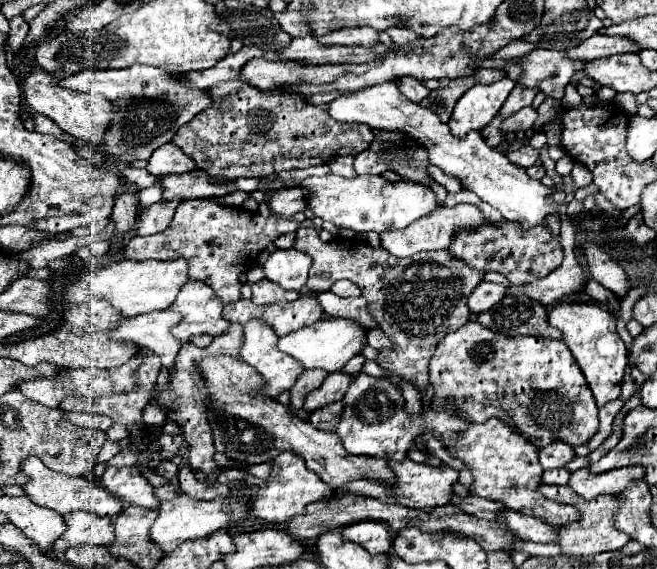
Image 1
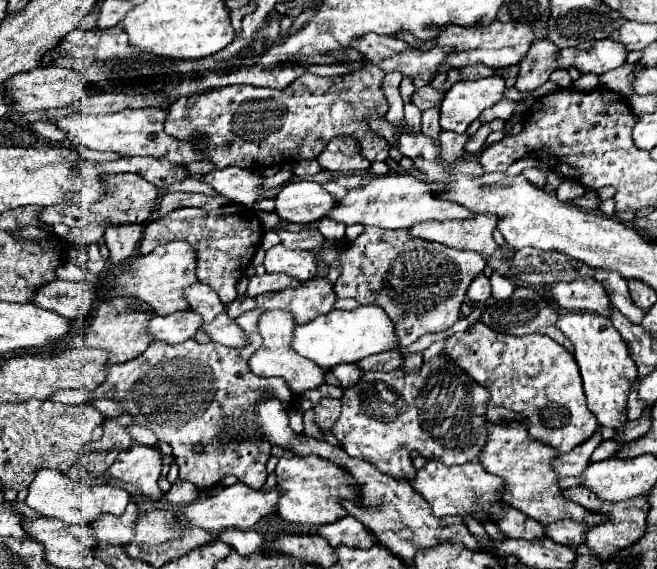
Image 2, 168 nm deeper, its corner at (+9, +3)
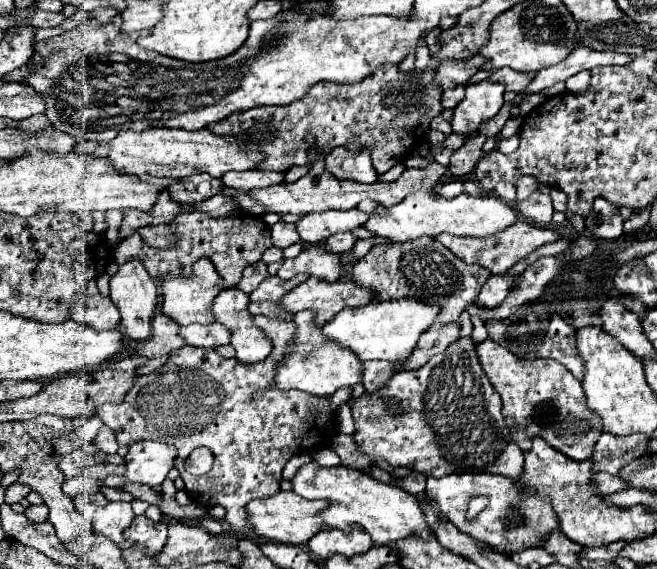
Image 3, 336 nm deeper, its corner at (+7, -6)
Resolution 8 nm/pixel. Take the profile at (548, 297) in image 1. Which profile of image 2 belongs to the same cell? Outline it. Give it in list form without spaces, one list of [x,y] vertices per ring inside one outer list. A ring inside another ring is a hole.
[[[590,276],[578,278],[570,284],[558,282],[550,286],[554,304],[572,310],[572,312],[598,312],[604,318],[612,316],[612,302],[608,300],[608,294],[600,282],[596,282]]]

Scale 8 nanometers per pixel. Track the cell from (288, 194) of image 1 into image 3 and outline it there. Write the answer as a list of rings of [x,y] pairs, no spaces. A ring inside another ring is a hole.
[[[348,209],[348,211],[320,211],[320,213],[304,213],[296,221],[296,231],[302,237],[302,241],[316,245],[320,241],[326,241],[330,235],[338,231],[352,231],[366,221],[366,213],[358,209]]]

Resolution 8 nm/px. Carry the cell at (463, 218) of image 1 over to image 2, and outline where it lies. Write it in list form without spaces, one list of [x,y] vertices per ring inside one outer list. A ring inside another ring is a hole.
[[[478,214],[474,220],[430,220],[410,228],[410,236],[440,242],[456,250],[470,250],[482,256],[492,256],[492,252],[498,250],[494,240],[498,220],[500,218],[492,214]]]

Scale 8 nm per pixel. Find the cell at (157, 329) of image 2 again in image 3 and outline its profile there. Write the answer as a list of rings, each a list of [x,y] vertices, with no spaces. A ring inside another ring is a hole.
[[[218,323],[180,327],[180,337],[192,347],[220,347],[230,343],[230,333],[226,333],[226,327]]]

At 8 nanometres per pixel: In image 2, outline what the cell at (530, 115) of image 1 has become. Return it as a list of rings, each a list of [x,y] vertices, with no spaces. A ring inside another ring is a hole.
[[[496,118],[496,120],[492,120],[492,122],[488,122],[488,124],[482,124],[480,130],[478,130],[474,136],[470,136],[468,142],[464,144],[464,152],[470,154],[470,156],[478,154],[478,152],[484,148],[484,142],[486,142],[488,134],[494,132],[494,130],[504,130],[504,120],[498,120],[498,118]]]

